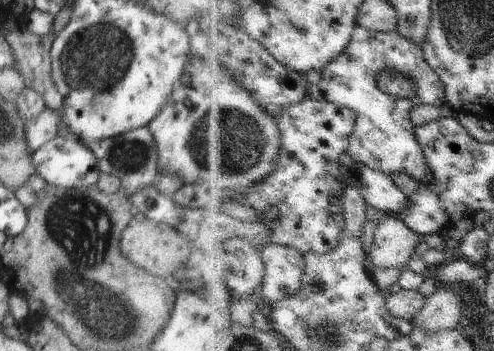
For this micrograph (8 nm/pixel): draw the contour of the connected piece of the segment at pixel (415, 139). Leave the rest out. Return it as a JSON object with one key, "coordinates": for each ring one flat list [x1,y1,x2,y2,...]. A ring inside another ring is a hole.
{"coordinates":[[356,27,355,38,348,50,322,71,322,80,318,85,310,87,310,96,319,101,348,106,360,114,349,150,356,162,369,164,388,176,410,174,420,182,430,184,436,180,436,176,420,144,418,129,412,122,412,111,424,104,444,106,448,92,443,78,432,68,426,56,425,48,418,46,410,38,404,38,400,31,385,33],[380,72,400,72,408,78,414,78,420,86,418,94,414,98,398,98,386,94,378,84]]}

